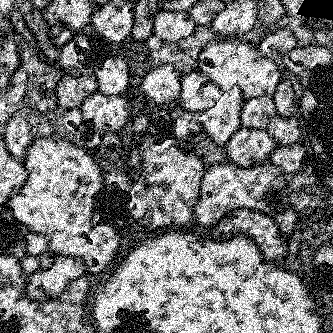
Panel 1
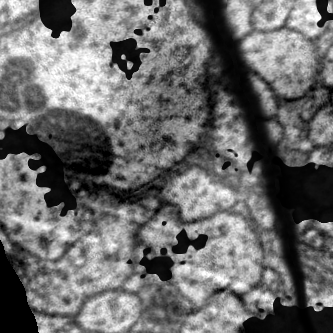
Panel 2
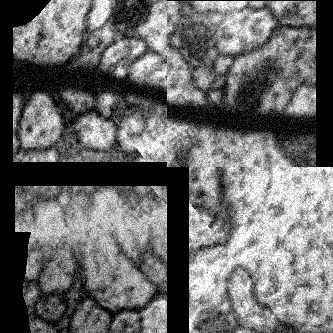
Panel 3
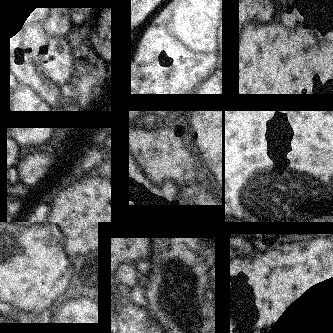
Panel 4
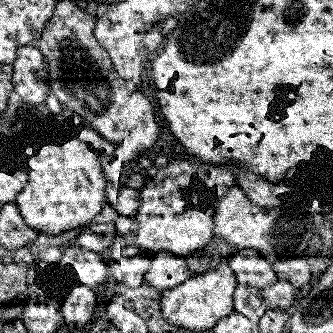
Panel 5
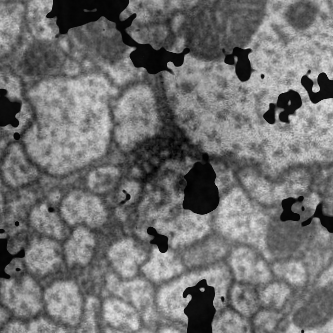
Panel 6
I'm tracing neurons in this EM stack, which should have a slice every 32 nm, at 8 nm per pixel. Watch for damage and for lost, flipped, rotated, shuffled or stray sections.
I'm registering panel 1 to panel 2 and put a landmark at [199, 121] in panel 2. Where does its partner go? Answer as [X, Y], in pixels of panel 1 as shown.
[166, 239]

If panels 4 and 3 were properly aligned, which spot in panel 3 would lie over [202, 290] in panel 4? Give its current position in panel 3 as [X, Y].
[269, 105]

